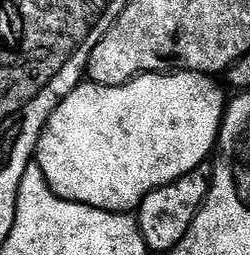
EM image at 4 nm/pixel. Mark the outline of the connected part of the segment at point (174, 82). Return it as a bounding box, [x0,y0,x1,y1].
[34,71,226,213]

